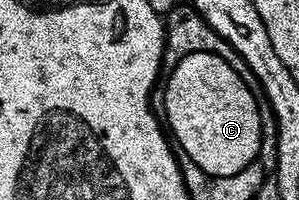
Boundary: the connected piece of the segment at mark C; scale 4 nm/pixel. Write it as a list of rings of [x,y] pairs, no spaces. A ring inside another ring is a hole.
[[[194,51],[184,57],[173,69],[173,73],[162,84],[165,93],[165,123],[175,143],[180,143],[207,167],[207,171],[219,171],[219,175],[227,175],[227,171],[239,171],[251,155],[255,155],[255,146],[261,145],[261,117],[258,115],[259,102],[254,99],[251,87],[221,57],[213,52]]]

